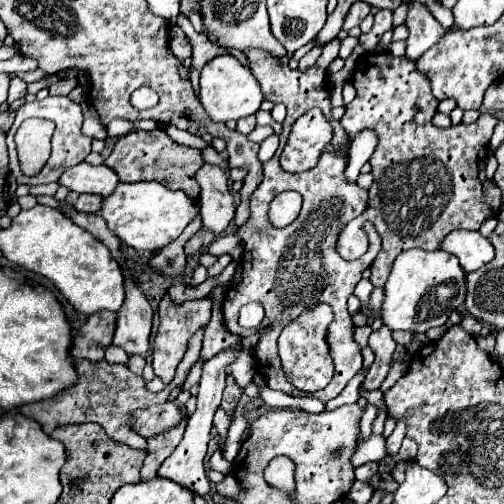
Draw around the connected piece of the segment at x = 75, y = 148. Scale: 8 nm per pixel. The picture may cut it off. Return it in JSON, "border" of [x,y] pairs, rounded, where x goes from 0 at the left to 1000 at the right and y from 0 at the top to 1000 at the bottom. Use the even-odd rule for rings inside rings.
{"border":[[[89,192],[85,200],[65,200],[65,204],[50,204],[34,216],[34,232],[30,232],[30,244],[22,248],[22,256],[14,260],[14,292],[18,292],[18,335],[22,343],[30,347],[34,363],[58,363],[58,367],[77,367],[77,363],[101,363],[101,359],[117,359],[121,343],[161,319],[169,319],[169,312],[177,308],[181,300],[181,276],[177,272],[165,272],[161,268],[161,244],[165,244],[165,224],[161,224],[161,212],[153,204],[145,204],[137,192]],[[58,232],[89,232],[89,236],[101,236],[109,240],[109,268],[105,268],[105,280],[101,280],[101,312],[97,319],[85,327],[85,335],[65,347],[65,351],[54,351],[42,331],[38,331],[38,315],[34,315],[34,296],[30,296],[30,280],[26,280],[26,268],[30,260],[38,256],[38,248],[58,236]]]}

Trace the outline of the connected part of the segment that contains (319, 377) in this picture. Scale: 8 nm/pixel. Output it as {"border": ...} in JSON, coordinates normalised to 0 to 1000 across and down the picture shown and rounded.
{"border":[[[649,601],[605,613],[577,637],[554,669],[554,708],[581,764],[649,764],[661,748],[661,712],[649,685],[649,649],[661,637],[661,613]]]}

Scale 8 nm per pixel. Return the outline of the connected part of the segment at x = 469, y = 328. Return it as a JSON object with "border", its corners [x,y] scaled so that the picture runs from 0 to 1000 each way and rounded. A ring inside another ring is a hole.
{"border":[[[919,625],[919,633],[915,633],[915,641],[911,641],[931,665],[950,665],[950,657],[954,657],[954,641],[942,633],[942,629],[935,629],[935,625]]]}

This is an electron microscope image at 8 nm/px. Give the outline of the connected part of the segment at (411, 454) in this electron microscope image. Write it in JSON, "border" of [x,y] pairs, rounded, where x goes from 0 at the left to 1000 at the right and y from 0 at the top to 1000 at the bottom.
{"border":[[[806,867],[798,875],[796,887],[792,891],[792,903],[802,915],[817,913],[825,905],[827,891],[829,891],[829,885],[823,879],[823,875]]]}

